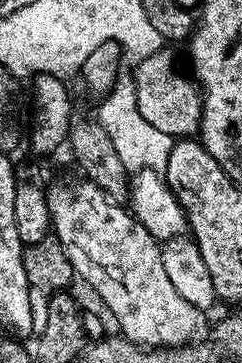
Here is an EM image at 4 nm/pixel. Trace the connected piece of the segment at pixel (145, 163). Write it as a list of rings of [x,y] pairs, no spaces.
[[[119,78],[114,81],[114,87],[101,97],[102,105],[98,108],[97,123],[112,138],[112,146],[116,149],[116,154],[120,154],[120,162],[134,174],[143,170],[147,172],[165,173],[168,154],[172,154],[172,146],[175,137],[168,134],[160,134],[156,126],[150,125],[140,114],[138,109],[138,99],[134,93],[133,79]]]

